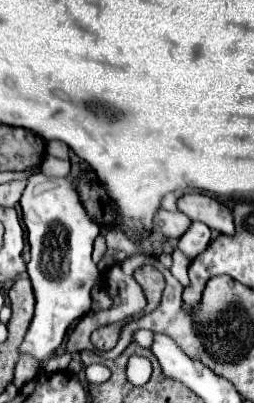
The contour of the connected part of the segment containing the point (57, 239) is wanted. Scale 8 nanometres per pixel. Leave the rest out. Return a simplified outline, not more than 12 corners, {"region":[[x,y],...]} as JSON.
{"region":[[32,175],[20,205],[42,363],[90,311],[100,227],[68,179]]}

